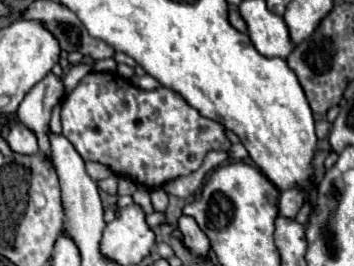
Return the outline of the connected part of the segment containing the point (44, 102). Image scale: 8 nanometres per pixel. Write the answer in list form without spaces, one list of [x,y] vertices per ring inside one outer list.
[[[49,72],[41,82],[37,82],[23,98],[19,104],[17,116],[19,120],[29,126],[37,134],[39,142],[39,152],[49,158],[49,120],[51,120],[51,110],[63,100],[65,96],[65,86],[59,76]]]

